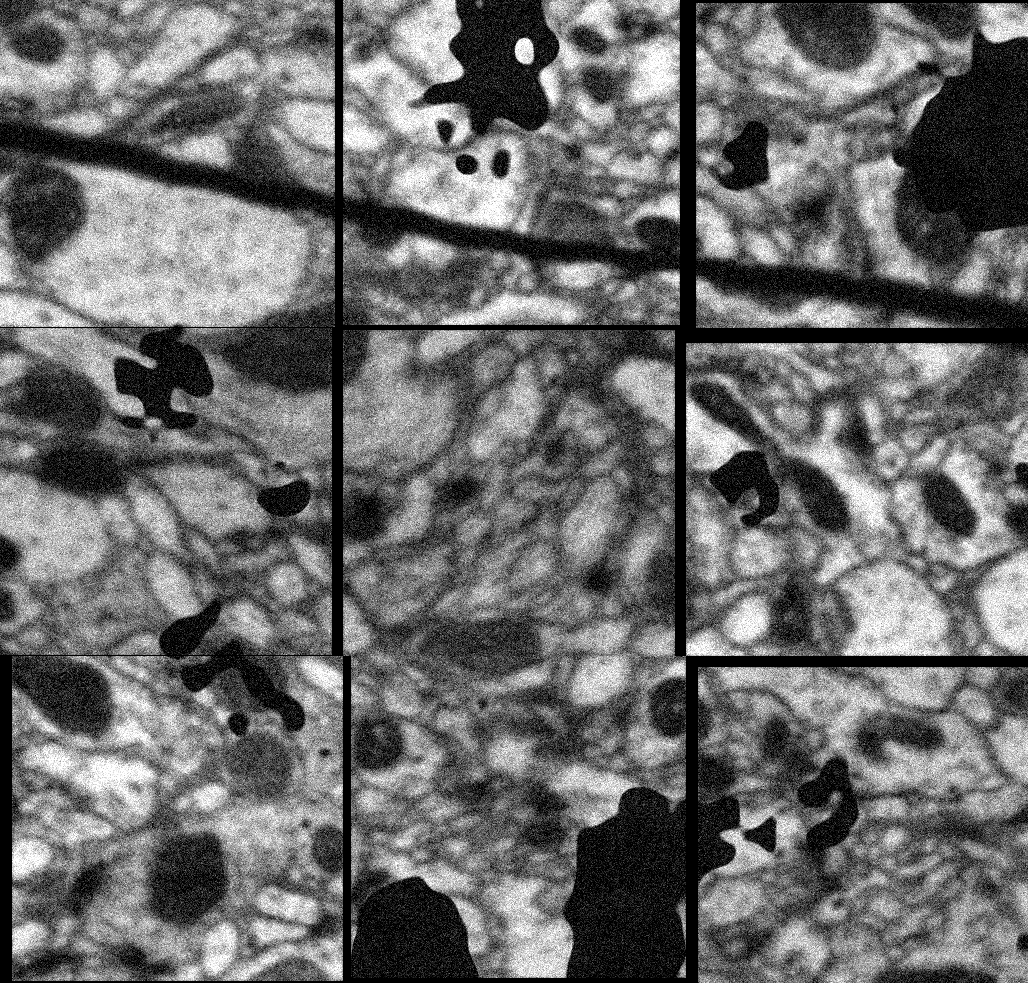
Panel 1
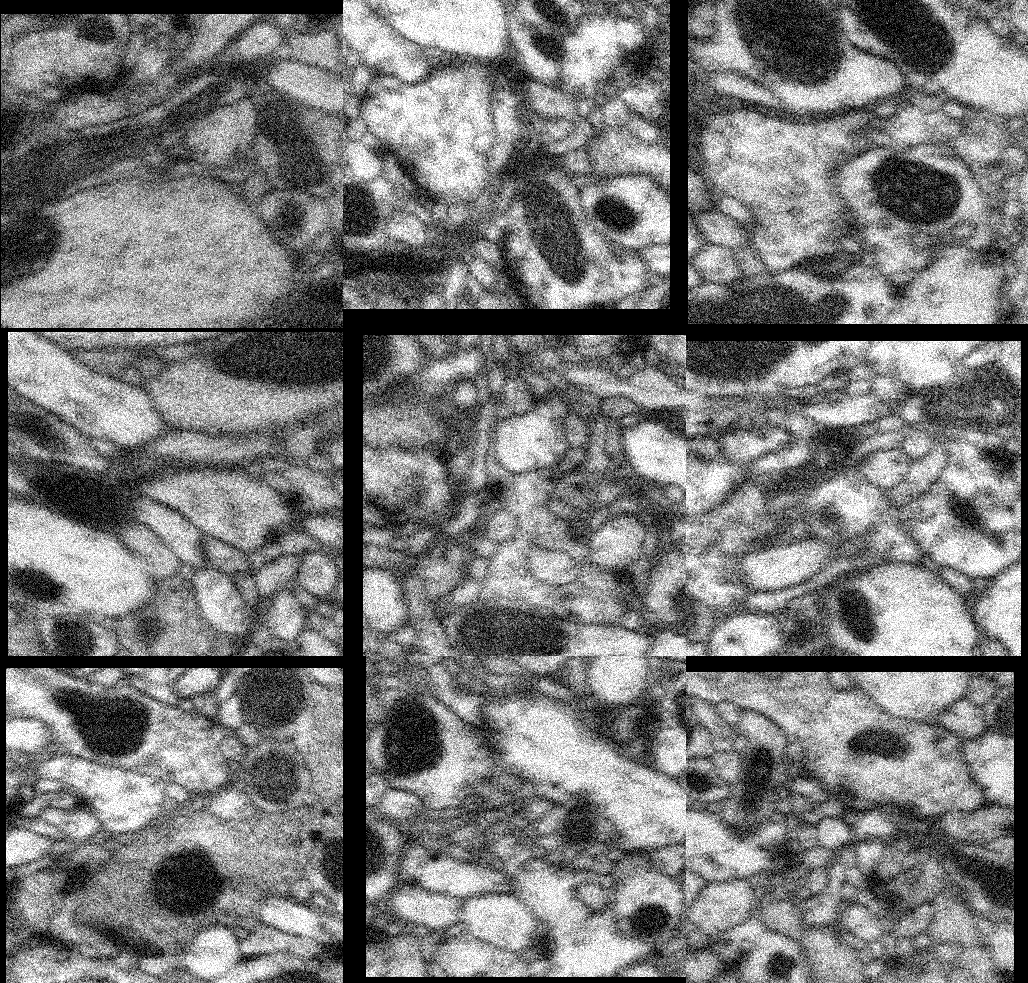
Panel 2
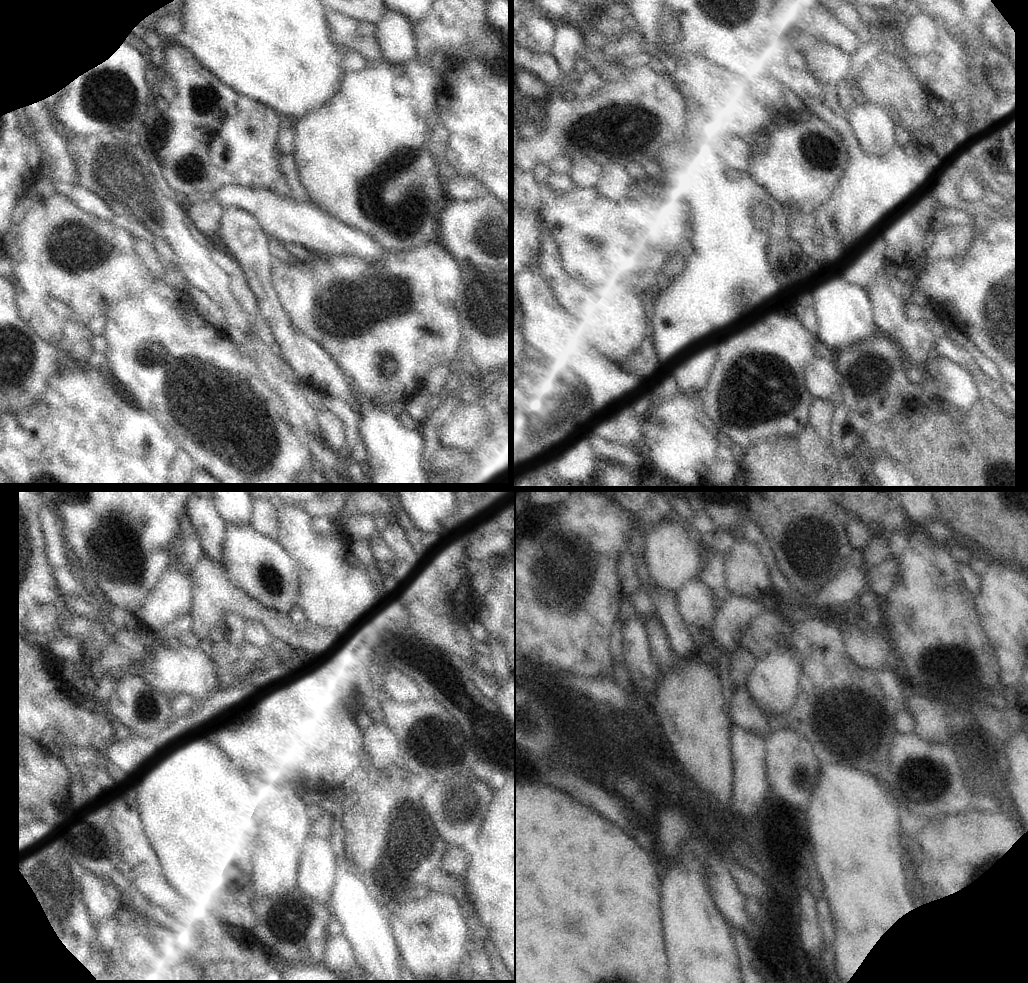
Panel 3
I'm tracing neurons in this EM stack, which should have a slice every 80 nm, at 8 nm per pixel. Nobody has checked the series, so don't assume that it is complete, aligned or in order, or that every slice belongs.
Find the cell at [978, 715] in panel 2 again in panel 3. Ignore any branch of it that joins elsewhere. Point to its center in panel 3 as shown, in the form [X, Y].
[395, 34]

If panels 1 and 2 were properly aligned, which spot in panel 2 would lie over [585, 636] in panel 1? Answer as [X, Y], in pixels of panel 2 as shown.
[615, 641]

